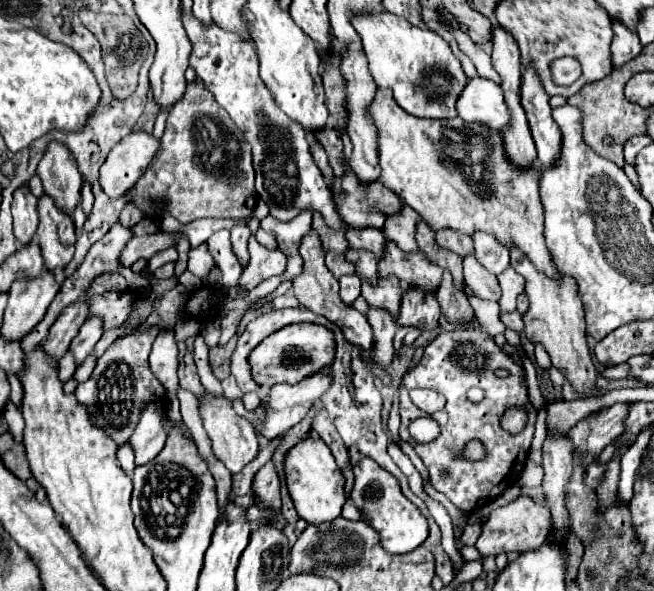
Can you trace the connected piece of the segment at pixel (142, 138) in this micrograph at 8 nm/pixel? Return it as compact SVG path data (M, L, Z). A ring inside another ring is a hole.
M137 131L119 141L107 161L101 167L101 187L109 197L121 197L127 193L137 179L143 175L145 167L151 163L159 151L159 139L151 133Z

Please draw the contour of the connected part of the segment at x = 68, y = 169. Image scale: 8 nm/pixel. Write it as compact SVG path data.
M49 143L37 173L43 181L47 195L55 199L55 205L61 211L71 213L81 197L83 177L77 171L77 161L73 153L63 147L63 143Z

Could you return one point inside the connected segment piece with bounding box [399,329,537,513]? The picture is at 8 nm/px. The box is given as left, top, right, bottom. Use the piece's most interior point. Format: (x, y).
(448, 367)

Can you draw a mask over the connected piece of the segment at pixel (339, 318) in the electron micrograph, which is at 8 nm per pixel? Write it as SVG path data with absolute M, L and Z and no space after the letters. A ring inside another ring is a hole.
M311 229L303 239L301 239L301 245L299 245L299 255L303 257L303 271L299 275L299 279L293 281L293 293L295 297L299 299L299 303L307 309L311 309L313 313L317 315L323 315L327 317L331 323L339 325L343 329L343 335L349 339L349 343L355 343L359 347L363 347L365 351L373 351L373 329L367 321L367 317L363 313L359 313L357 309L345 305L341 299L339 299L339 283L337 279L341 275L351 275L355 273L355 265L349 263L343 255L339 253L333 253L333 251L327 251L327 267L325 267L325 251L323 251L323 245L321 245L321 239L319 239L319 233L315 229Z

